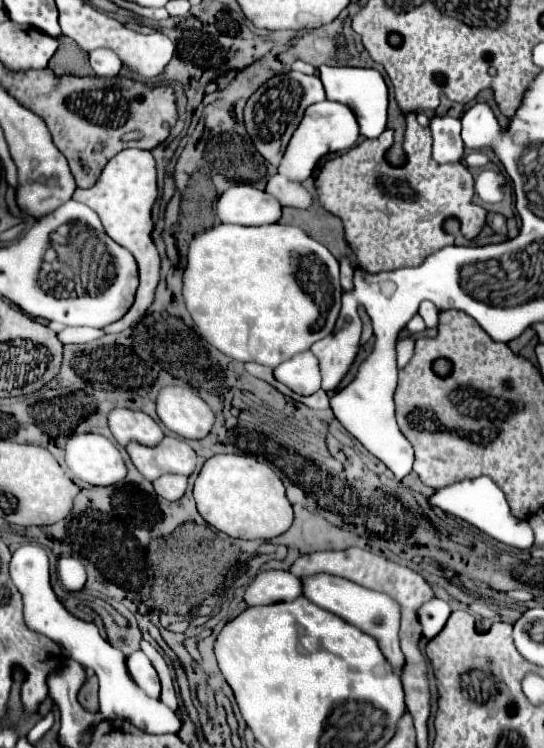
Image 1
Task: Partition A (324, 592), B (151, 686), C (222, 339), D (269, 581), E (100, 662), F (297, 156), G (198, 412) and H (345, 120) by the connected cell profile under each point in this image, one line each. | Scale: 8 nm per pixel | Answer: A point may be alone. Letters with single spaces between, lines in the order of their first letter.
A
B
C
D
E
F H
G

